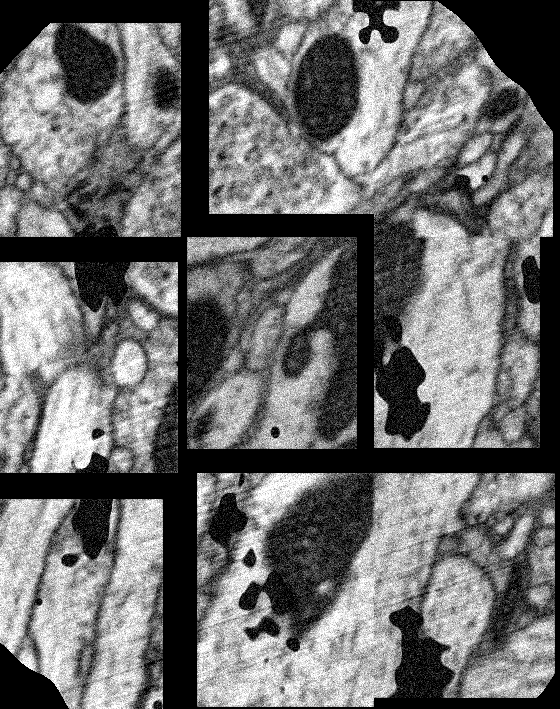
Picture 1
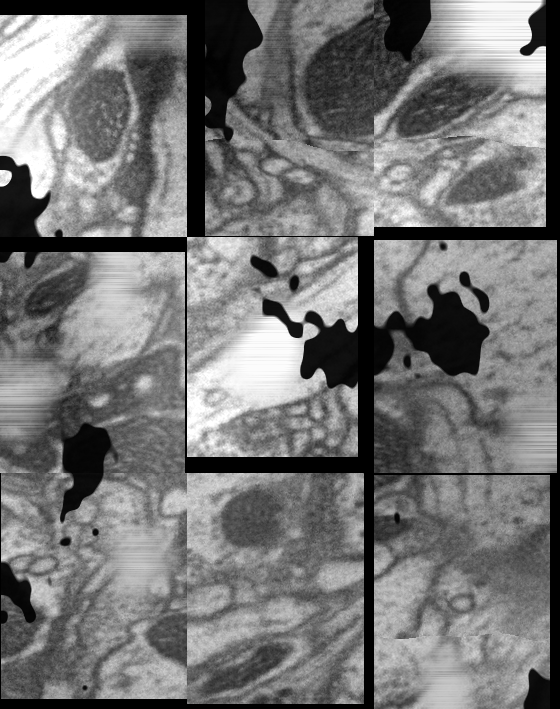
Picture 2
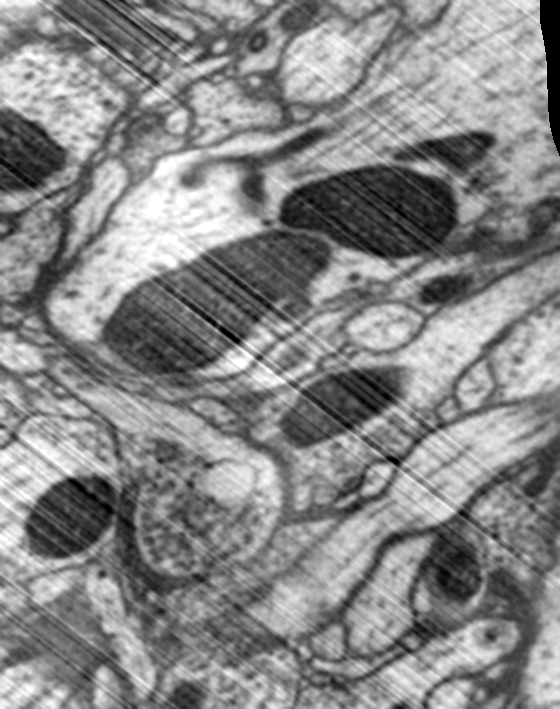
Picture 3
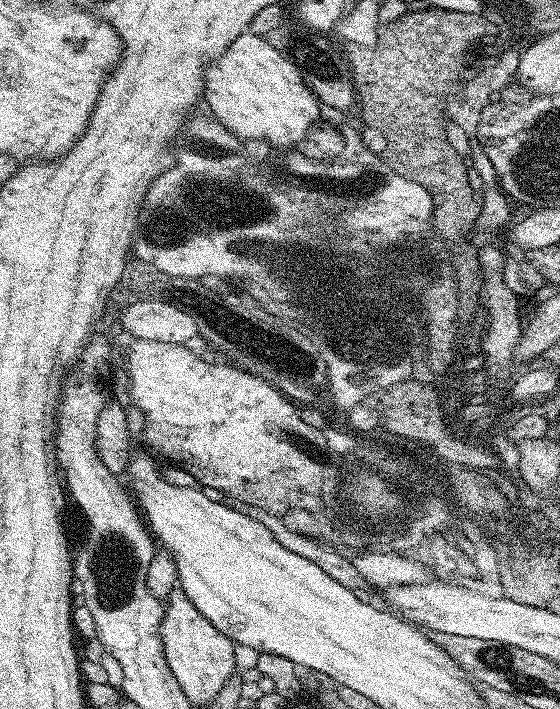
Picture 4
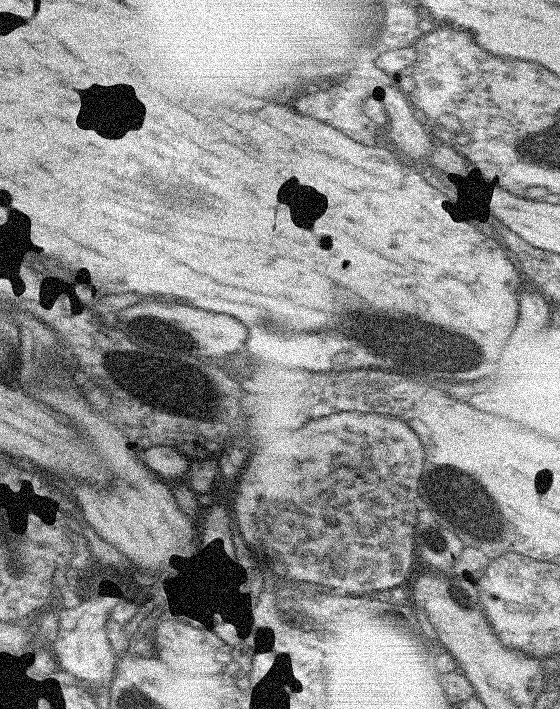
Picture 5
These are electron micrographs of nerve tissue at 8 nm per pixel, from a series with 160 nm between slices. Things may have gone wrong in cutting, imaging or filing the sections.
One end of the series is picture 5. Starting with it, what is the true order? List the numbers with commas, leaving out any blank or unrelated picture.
5, 1, 3, 2, 4

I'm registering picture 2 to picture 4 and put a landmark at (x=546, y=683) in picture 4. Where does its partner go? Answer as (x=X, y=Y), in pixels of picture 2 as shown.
(x=211, y=679)

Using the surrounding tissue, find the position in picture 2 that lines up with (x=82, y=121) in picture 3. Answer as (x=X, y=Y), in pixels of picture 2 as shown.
(x=61, y=581)

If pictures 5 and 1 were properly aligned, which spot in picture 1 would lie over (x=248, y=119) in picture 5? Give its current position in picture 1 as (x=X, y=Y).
(x=426, y=534)

